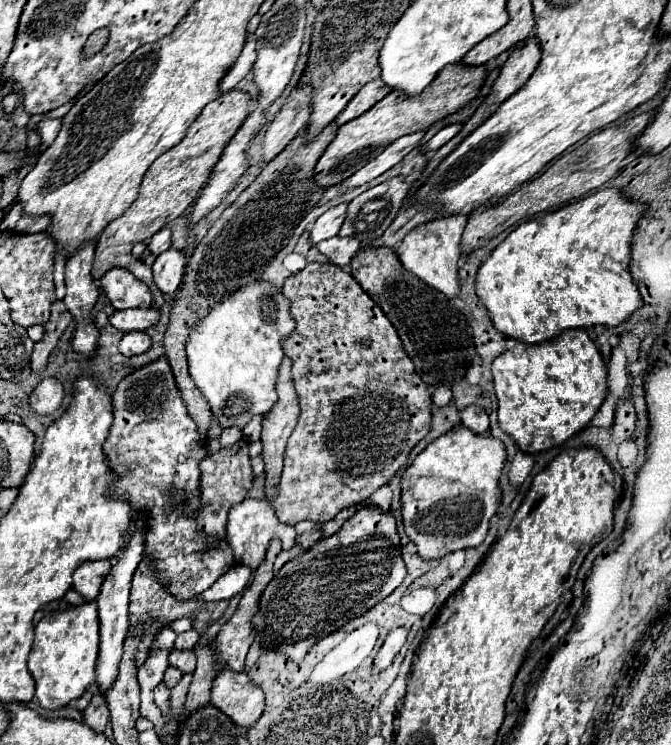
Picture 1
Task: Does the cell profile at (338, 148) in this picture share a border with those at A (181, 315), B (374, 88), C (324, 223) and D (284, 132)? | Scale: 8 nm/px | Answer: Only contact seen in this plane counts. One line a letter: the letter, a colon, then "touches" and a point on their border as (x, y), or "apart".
A: touches (319, 158)
B: touches (365, 110)
C: apart
D: apart

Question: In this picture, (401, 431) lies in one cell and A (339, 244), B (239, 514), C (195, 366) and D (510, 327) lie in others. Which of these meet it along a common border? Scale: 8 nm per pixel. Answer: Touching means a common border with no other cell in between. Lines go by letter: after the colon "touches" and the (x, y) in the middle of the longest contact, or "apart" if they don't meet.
A: touches (336, 264)
B: touches (276, 513)
C: touches (294, 320)
D: apart

